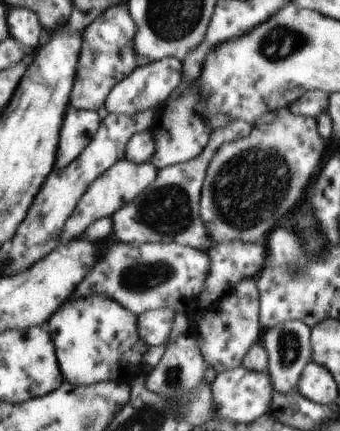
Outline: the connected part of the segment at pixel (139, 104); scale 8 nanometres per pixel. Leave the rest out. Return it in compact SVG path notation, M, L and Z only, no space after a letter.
M167 57L157 62L138 66L135 71L130 73L129 78L123 79L111 90L106 99L106 109L109 114L128 116L147 111L147 109L155 110L182 82L182 74L182 61L175 57Z

